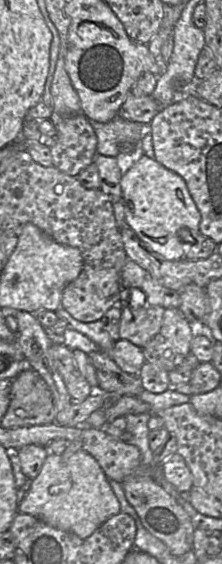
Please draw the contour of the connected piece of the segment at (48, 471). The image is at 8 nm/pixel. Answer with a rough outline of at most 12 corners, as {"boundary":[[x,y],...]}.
{"boundary":[[48,453],[18,512],[86,539],[121,510],[98,462]]}

